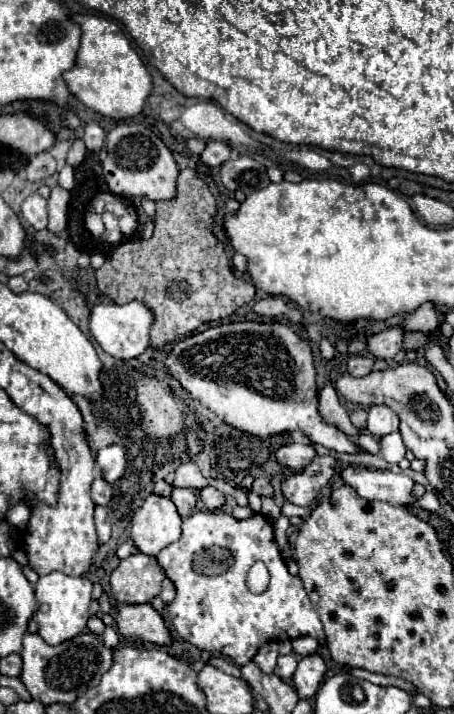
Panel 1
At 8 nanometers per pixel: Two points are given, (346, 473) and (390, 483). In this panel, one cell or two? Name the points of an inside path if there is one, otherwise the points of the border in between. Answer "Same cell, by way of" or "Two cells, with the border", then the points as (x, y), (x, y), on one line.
Same cell, by way of (367, 478)

